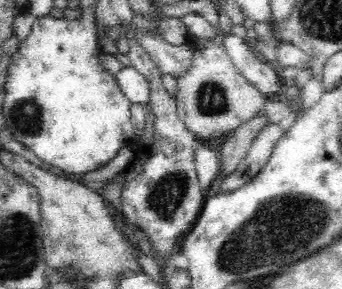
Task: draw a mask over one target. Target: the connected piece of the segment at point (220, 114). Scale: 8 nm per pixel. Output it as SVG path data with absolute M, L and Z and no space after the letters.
M188 35L186 45L193 50L194 58L188 71L178 80L178 94L174 97L179 118L188 130L206 142L210 137L229 134L252 117L266 116L270 124L279 124L284 131L291 128L300 115L296 106L284 99L275 99L260 94L232 63L227 50L219 41Z

